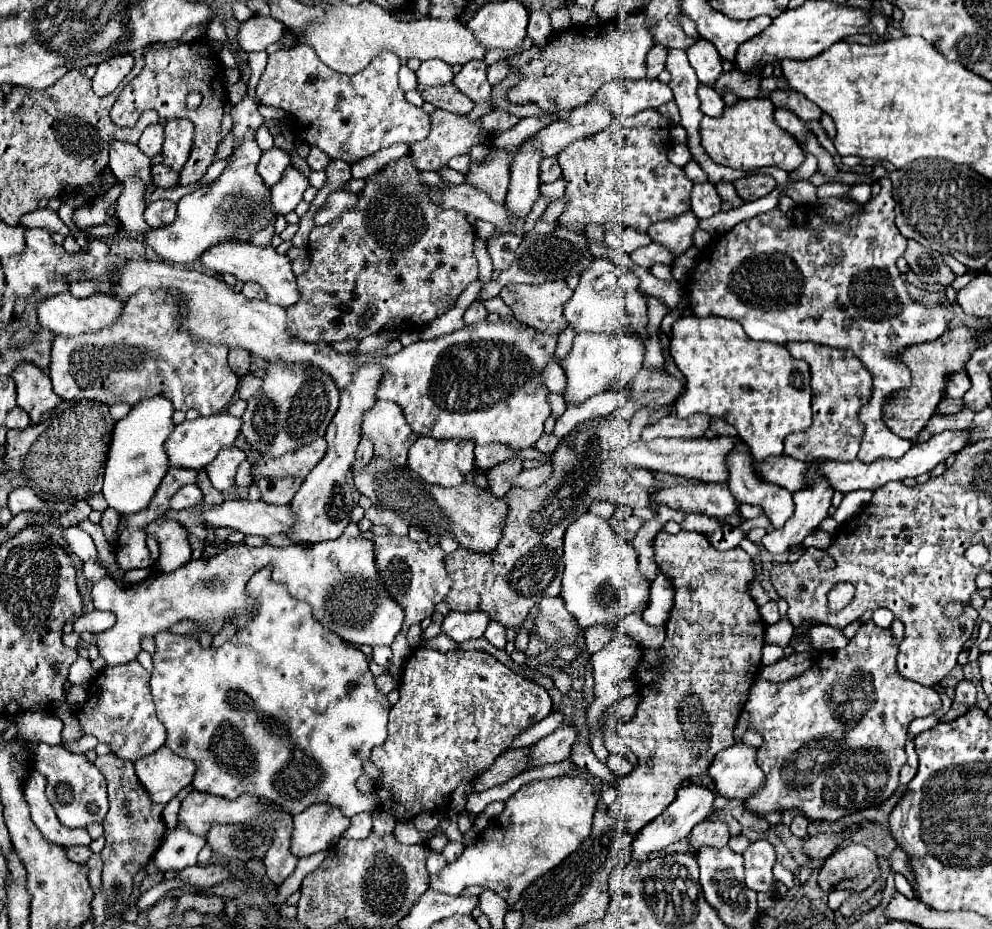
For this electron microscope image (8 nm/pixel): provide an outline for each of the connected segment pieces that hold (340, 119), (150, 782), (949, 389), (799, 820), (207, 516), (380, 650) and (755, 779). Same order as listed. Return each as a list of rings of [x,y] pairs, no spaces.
[[[298,44],[294,48],[282,48],[268,56],[268,66],[258,82],[256,96],[260,98],[262,104],[282,108],[292,116],[292,124],[294,124],[298,140],[310,146],[318,146],[332,160],[344,160],[348,164],[354,164],[382,148],[388,148],[394,144],[412,146],[414,142],[420,142],[428,136],[430,116],[422,108],[410,104],[404,98],[404,92],[400,90],[398,78],[396,78],[398,68],[400,68],[398,56],[394,56],[392,52],[382,52],[382,56],[376,56],[366,70],[346,76],[328,68],[314,54],[314,48],[310,44]]]
[[[166,746],[140,758],[134,766],[140,782],[156,804],[168,804],[184,786],[192,782],[196,772],[196,764],[192,760],[176,756]]]
[[[956,370],[948,376],[946,382],[946,394],[950,398],[962,398],[966,394],[966,390],[970,388],[970,378],[966,374],[966,370]]]
[[[794,816],[792,824],[790,824],[790,832],[798,838],[806,836],[806,828],[808,828],[808,818],[806,816]]]
[[[226,500],[216,508],[206,508],[202,504],[202,518],[204,518],[204,524],[210,528],[228,526],[232,530],[244,532],[246,536],[284,534],[296,524],[294,512],[288,504],[276,506],[276,504],[266,504],[262,500],[258,502]]]
[[[374,646],[372,656],[374,662],[386,669],[390,666],[393,655],[390,646]]]
[[[744,742],[718,752],[708,768],[708,776],[714,792],[732,800],[748,800],[750,792],[764,784],[762,770],[756,764],[756,748]]]

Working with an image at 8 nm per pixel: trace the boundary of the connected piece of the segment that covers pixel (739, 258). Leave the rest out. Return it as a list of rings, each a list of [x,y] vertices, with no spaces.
[[[882,178],[878,196],[870,198],[862,204],[860,212],[846,216],[842,222],[824,218],[816,212],[814,204],[798,204],[790,214],[782,214],[774,208],[750,220],[742,220],[728,232],[716,234],[702,250],[702,258],[692,274],[688,284],[688,302],[696,316],[718,314],[740,322],[752,340],[774,344],[814,342],[852,350],[874,378],[872,400],[860,412],[866,432],[860,444],[858,460],[872,462],[878,458],[900,458],[906,450],[910,450],[912,440],[894,436],[882,420],[886,396],[910,386],[910,372],[906,372],[906,366],[896,356],[910,344],[920,344],[942,336],[956,316],[952,306],[926,306],[908,294],[906,282],[896,268],[896,260],[906,252],[904,242],[906,238],[894,224],[892,184]]]

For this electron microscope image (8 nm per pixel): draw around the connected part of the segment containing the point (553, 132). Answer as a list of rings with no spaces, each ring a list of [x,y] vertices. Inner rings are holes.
[[[584,104],[572,110],[570,118],[556,120],[550,126],[538,130],[532,136],[532,146],[544,156],[558,156],[568,144],[592,136],[594,132],[606,128],[612,116],[600,104]]]

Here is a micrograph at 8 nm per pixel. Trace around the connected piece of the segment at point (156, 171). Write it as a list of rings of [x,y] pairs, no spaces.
[[[154,164],[152,166],[152,180],[160,188],[174,188],[180,182],[180,174],[164,164]]]

